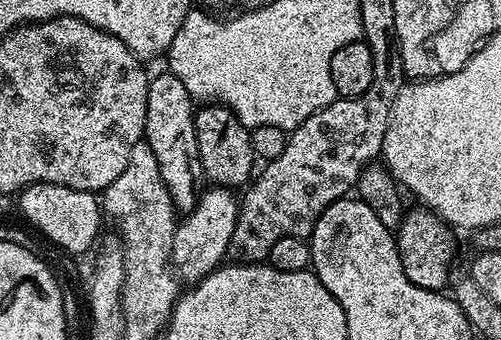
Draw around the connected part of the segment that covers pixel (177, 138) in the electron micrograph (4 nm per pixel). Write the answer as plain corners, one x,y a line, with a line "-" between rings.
176,75
150,76
147,85
147,108
145,109
145,142
157,157
157,169
161,169
161,181
169,189
176,212
188,213
193,210
201,194
203,170
197,153
197,133
195,132
195,113
197,107
189,89
181,85

